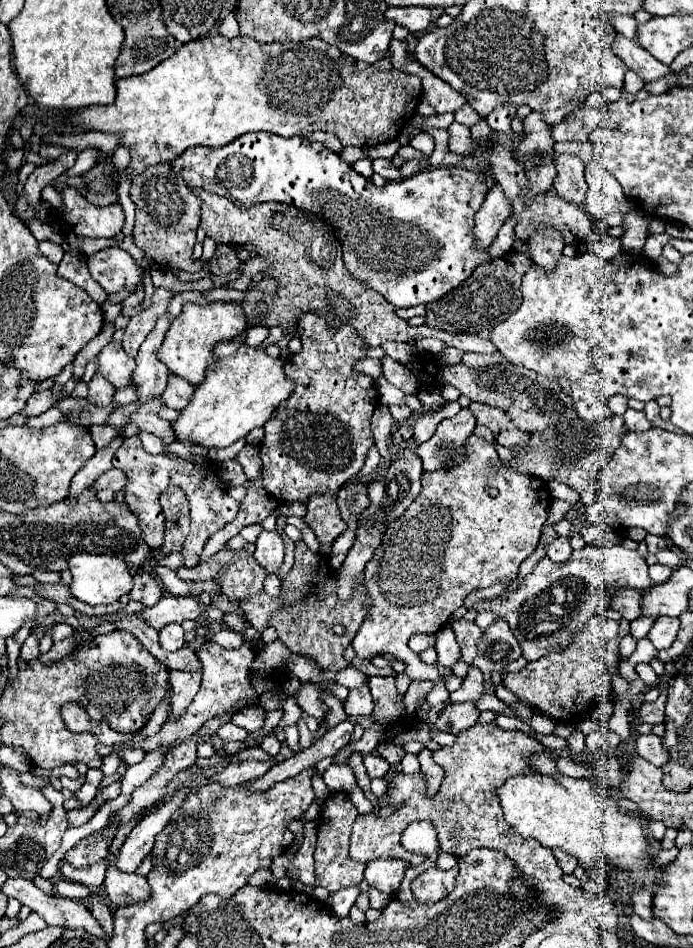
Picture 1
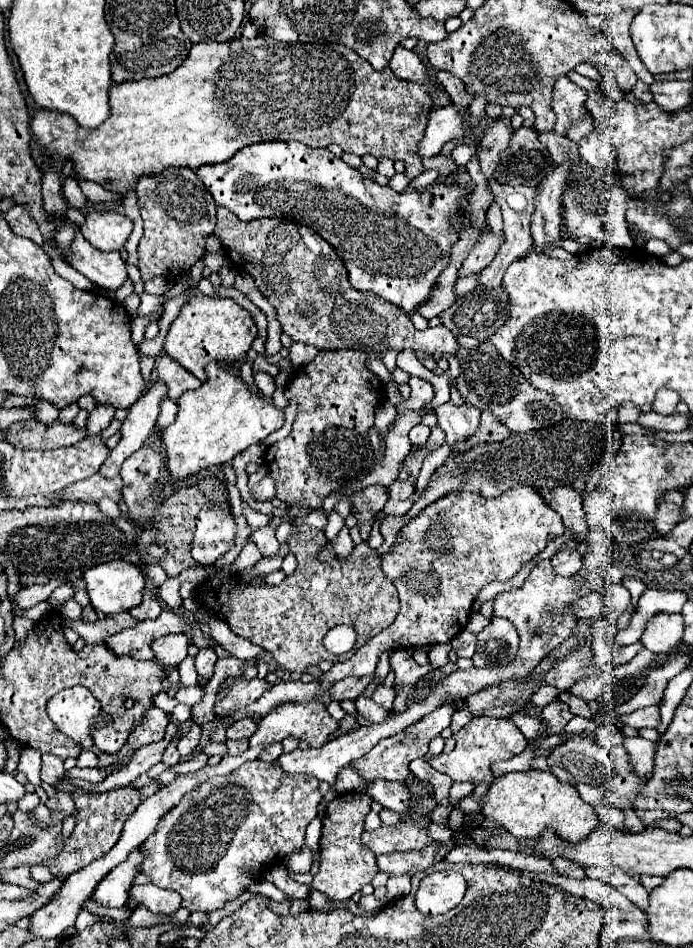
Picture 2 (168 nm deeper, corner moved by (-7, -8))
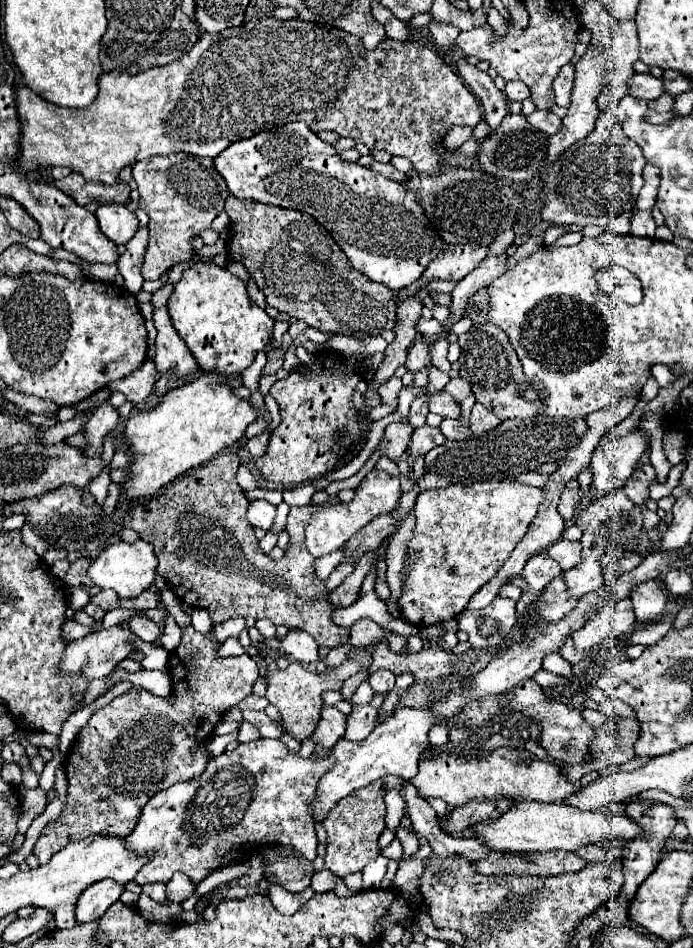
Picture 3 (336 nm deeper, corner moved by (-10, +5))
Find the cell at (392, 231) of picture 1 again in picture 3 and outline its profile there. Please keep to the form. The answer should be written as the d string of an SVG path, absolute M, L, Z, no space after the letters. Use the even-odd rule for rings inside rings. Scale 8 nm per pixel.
M292 122L284 126L276 126L272 130L264 130L252 138L238 140L228 146L216 160L216 170L224 176L230 194L240 200L256 200L262 204L292 208L310 214L316 218L336 240L336 244L344 250L348 260L356 270L360 270L372 282L380 282L390 290L402 290L416 282L432 258L440 252L444 242L436 230L432 230L430 222L424 216L424 210L416 198L416 194L402 188L400 182L392 182L378 172L368 170L366 166L352 164L342 160L334 146L320 140L306 122Z

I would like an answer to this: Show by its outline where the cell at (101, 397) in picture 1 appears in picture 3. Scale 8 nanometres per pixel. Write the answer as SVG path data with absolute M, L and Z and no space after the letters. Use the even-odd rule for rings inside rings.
M104 402L100 404L90 420L86 422L84 430L86 430L86 448L84 448L84 456L86 458L100 458L102 452L104 452L104 446L102 446L102 440L108 432L112 432L116 426L118 426L118 412L110 406L110 402Z

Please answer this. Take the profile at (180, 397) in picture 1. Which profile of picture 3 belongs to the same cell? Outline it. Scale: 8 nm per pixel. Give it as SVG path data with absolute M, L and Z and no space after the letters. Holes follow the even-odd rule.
M154 308L152 316L158 336L156 336L156 356L154 364L160 374L174 374L178 378L184 378L192 372L196 372L198 364L194 356L190 354L186 342L178 336L176 328L172 326L172 318L166 308Z

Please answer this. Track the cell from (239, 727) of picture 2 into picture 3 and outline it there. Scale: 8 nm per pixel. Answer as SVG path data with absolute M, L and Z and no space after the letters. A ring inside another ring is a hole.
M228 714L216 724L216 730L214 730L214 734L218 734L218 736L224 736L224 734L230 734L230 732L236 732L238 730L238 722L234 722Z

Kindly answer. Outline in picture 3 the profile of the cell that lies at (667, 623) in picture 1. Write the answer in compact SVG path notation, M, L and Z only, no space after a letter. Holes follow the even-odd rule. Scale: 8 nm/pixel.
M648 580L634 586L630 592L630 600L634 606L636 620L642 624L658 620L668 606L668 596L656 580Z

